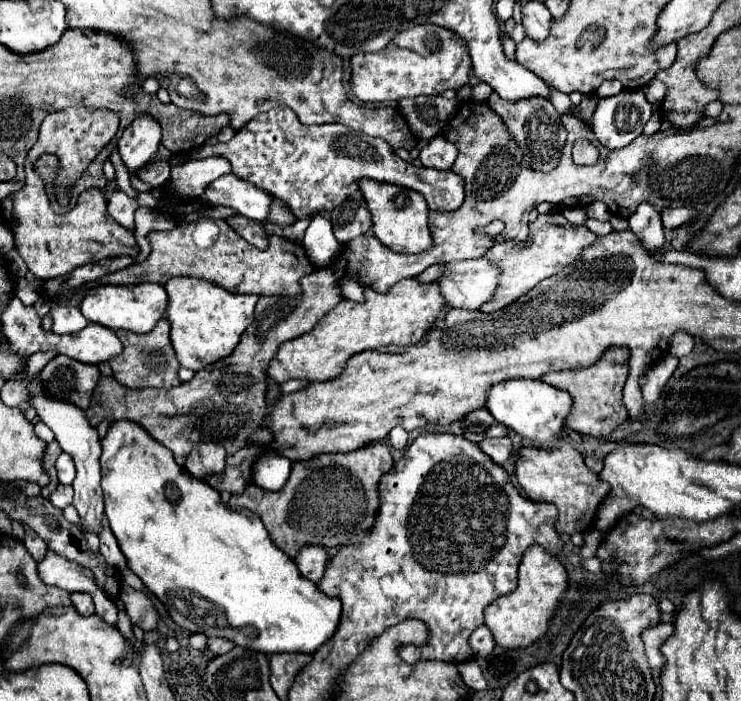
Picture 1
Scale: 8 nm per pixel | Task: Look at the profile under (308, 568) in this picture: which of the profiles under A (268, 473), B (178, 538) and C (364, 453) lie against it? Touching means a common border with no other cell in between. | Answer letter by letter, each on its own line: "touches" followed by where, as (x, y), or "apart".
A: apart
B: touches (300, 573)
C: touches (309, 545)

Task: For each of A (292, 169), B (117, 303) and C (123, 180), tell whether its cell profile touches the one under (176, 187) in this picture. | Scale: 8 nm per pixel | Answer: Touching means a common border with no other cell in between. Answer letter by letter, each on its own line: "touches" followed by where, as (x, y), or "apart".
A: touches (214, 156)
B: apart
C: apart

